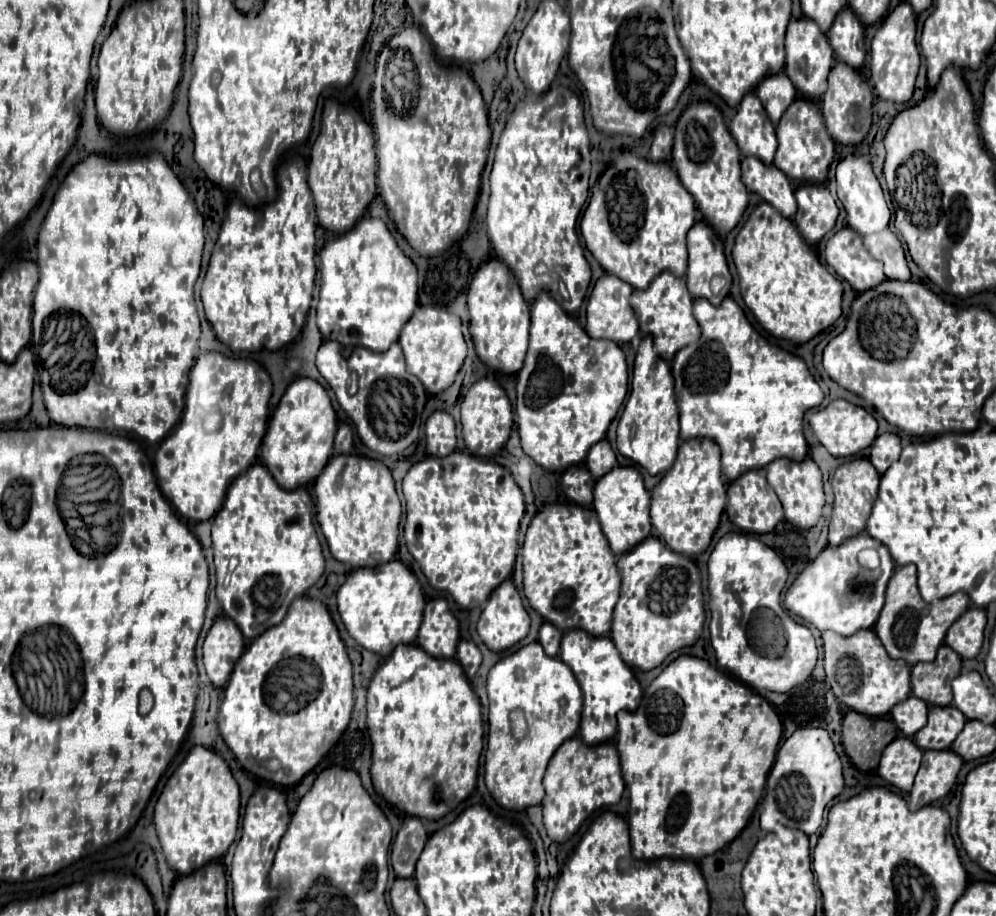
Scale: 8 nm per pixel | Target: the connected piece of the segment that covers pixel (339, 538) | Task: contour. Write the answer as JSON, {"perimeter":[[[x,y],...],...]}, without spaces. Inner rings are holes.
{"perimeter":[[[332,456],[316,478],[316,518],[336,560],[350,568],[378,566],[396,556],[400,498],[392,470],[366,456]]]}

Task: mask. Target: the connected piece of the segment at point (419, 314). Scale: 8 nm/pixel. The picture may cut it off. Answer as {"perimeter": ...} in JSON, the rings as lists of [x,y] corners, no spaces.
{"perimeter":[[[436,306],[416,308],[412,320],[408,320],[408,324],[404,324],[404,332],[400,332],[400,346],[404,350],[408,370],[422,380],[428,394],[438,394],[454,382],[468,350],[460,316]]]}

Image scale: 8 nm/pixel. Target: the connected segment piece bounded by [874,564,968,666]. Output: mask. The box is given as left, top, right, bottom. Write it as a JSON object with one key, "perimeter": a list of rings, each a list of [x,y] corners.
{"perimeter":[[[906,564],[904,568],[896,568],[888,582],[886,602],[878,622],[874,624],[874,632],[878,634],[886,652],[892,658],[902,658],[910,666],[916,662],[932,662],[936,658],[938,646],[944,642],[946,630],[960,614],[966,612],[966,608],[968,608],[968,596],[948,596],[948,600],[936,600],[936,604],[924,604],[916,588],[916,568],[912,568],[912,564]]]}

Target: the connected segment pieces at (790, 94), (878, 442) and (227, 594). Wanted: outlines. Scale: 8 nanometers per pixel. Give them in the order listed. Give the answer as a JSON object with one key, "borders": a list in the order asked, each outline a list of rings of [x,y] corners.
{"borders":[[[[784,72],[768,74],[756,86],[756,96],[764,104],[770,120],[776,124],[780,120],[780,116],[784,114],[784,110],[796,98],[796,88],[792,88],[792,80],[788,80],[788,76],[784,76]]],[[[880,434],[874,440],[868,458],[874,464],[874,468],[880,474],[884,474],[888,470],[888,466],[900,458],[900,450],[902,450],[902,446],[900,446],[898,434]]],[[[254,464],[248,472],[240,474],[228,488],[226,498],[212,522],[212,548],[216,566],[216,598],[220,600],[224,614],[230,616],[244,638],[252,640],[274,624],[280,624],[288,606],[296,596],[316,584],[324,572],[322,546],[312,522],[312,498],[306,488],[292,492],[280,488],[264,464]]]]}

